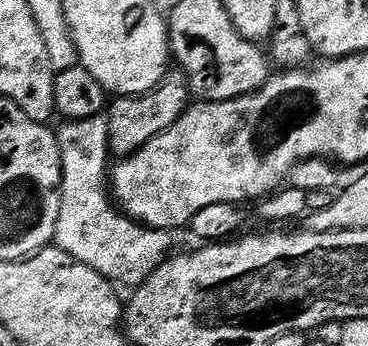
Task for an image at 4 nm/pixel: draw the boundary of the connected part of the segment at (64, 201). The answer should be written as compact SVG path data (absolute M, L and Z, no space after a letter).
M100 171L100 179L92 179L92 183L84 183L84 179L80 179L80 183L68 183L68 177L63 177L54 241L62 250L102 273L111 282L135 289L167 258L173 236L169 231L147 228L129 218L117 207L109 189L108 171Z

